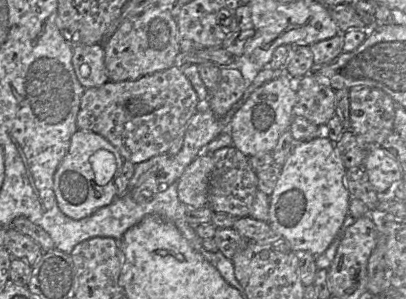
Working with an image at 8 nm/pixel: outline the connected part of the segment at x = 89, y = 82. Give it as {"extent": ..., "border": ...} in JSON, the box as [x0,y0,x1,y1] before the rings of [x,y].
{"extent":[72,43,109,89],"border":[[[103,43],[73,45],[72,65],[85,89],[99,87],[109,80],[104,65]]]}

